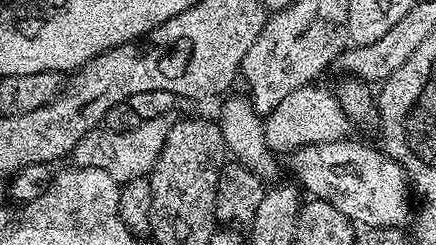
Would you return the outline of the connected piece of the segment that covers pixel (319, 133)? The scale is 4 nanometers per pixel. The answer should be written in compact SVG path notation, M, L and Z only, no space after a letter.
M317 83L306 84L300 90L292 90L284 102L273 108L265 117L266 142L275 154L289 154L298 148L345 140L351 135L352 125L340 102L329 87L318 88Z

